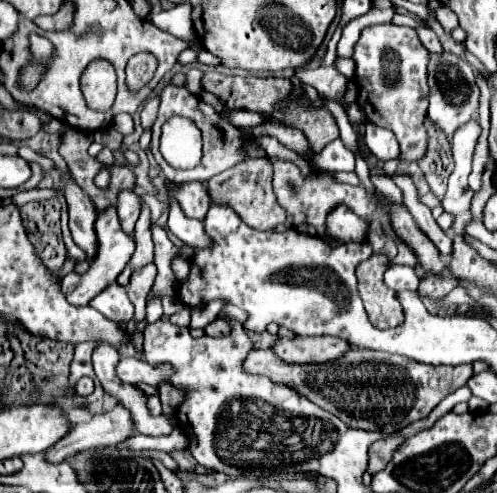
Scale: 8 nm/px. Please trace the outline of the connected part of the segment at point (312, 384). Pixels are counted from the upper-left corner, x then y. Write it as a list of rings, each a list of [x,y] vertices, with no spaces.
[[[273,349],[253,350],[249,359],[245,361],[245,371],[269,375],[275,383],[285,383],[297,391],[301,391],[309,401],[317,403],[325,411],[337,415],[341,421],[345,421],[349,427],[359,427],[367,423],[367,431],[373,433],[395,433],[411,425],[413,421],[425,419],[443,397],[453,393],[455,389],[463,387],[471,375],[473,375],[473,365],[457,365],[457,367],[433,367],[433,365],[423,365],[417,361],[411,361],[401,355],[391,355],[391,353],[377,353],[377,351],[367,351],[367,349],[351,349],[343,357],[327,363],[285,363],[281,361]]]

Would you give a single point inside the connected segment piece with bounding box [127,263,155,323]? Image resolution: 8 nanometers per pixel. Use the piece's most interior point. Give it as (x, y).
(142, 279)

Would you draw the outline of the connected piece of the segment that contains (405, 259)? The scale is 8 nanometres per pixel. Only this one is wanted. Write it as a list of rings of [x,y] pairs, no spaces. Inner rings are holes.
[[[403,243],[403,245],[399,246],[399,255],[391,261],[391,265],[395,265],[395,263],[405,263],[405,265],[411,265],[411,267],[415,267],[419,261],[417,261],[417,255],[415,255],[415,251],[407,245],[407,243]]]

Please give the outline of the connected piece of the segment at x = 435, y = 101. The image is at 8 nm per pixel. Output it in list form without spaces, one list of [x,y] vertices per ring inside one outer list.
[[[443,51],[439,53],[429,53],[429,117],[445,131],[445,135],[451,139],[455,129],[467,123],[469,119],[477,117],[477,107],[479,107],[479,87],[475,83],[475,73],[471,65],[463,59],[457,57],[455,53]]]

